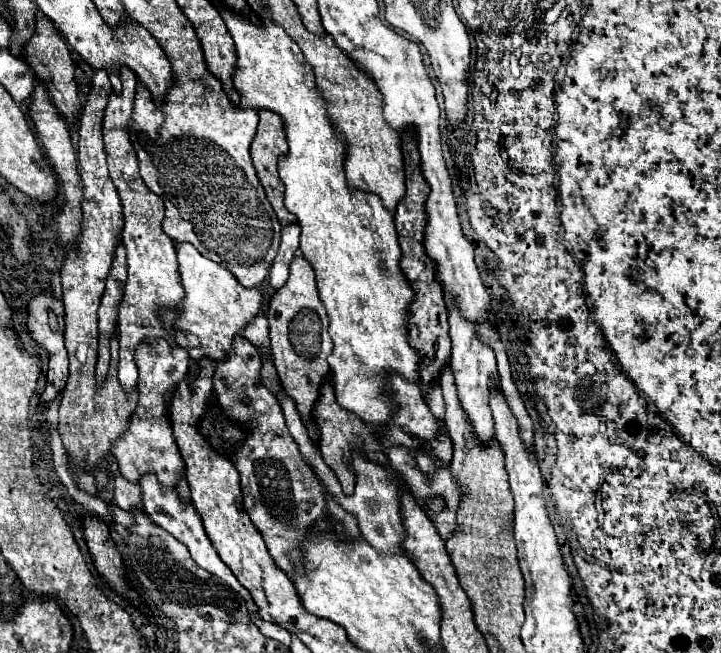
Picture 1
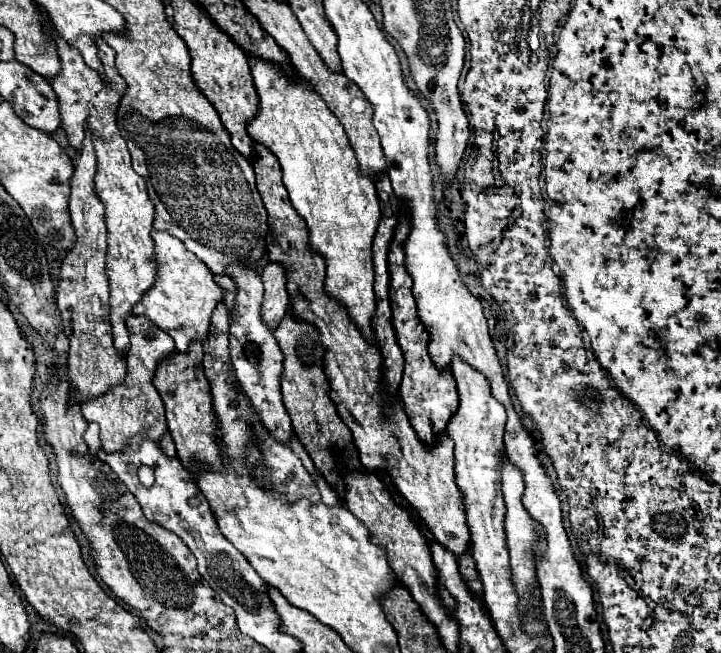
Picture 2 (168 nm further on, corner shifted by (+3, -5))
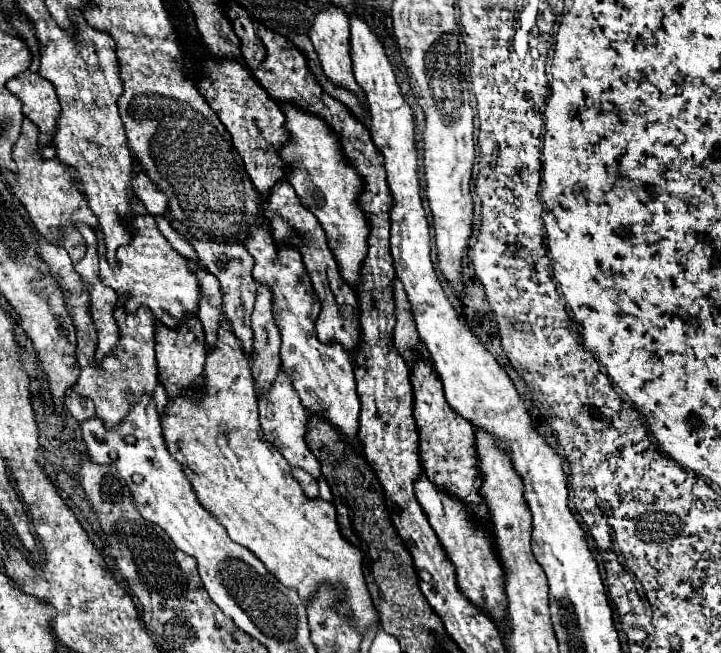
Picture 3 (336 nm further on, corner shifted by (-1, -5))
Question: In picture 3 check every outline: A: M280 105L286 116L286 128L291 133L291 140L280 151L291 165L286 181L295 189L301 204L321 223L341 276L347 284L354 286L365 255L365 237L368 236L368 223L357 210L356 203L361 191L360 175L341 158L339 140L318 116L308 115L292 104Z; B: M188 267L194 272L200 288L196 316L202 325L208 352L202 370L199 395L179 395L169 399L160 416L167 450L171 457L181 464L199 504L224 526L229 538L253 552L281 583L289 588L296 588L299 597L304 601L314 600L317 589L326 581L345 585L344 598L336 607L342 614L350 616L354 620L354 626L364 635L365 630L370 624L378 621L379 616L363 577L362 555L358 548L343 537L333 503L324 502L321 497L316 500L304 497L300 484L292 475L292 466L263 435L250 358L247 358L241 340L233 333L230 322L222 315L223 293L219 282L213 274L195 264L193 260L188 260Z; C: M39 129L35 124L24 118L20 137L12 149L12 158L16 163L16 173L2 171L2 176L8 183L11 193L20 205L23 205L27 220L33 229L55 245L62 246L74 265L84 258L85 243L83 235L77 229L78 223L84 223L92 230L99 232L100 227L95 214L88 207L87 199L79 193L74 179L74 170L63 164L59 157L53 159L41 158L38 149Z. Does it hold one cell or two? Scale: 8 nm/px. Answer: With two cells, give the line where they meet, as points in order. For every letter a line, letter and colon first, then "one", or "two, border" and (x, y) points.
A: one
B: two, border (222, 315), (218, 322), (214, 346), (208, 349)
C: one

